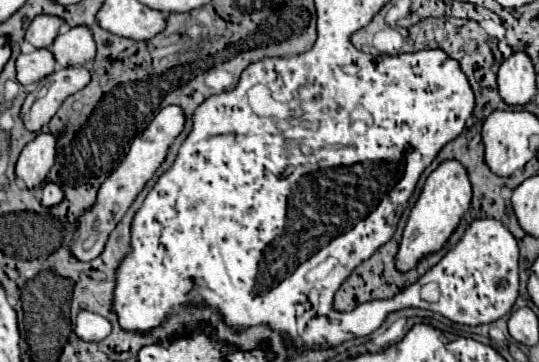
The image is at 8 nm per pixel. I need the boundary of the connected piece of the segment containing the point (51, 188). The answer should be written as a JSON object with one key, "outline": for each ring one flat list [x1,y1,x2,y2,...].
{"outline":[[48,181,48,183,44,185,44,189,42,189,42,205,52,207,52,205,60,203,62,199,64,199,64,191,60,189,60,185]]}

